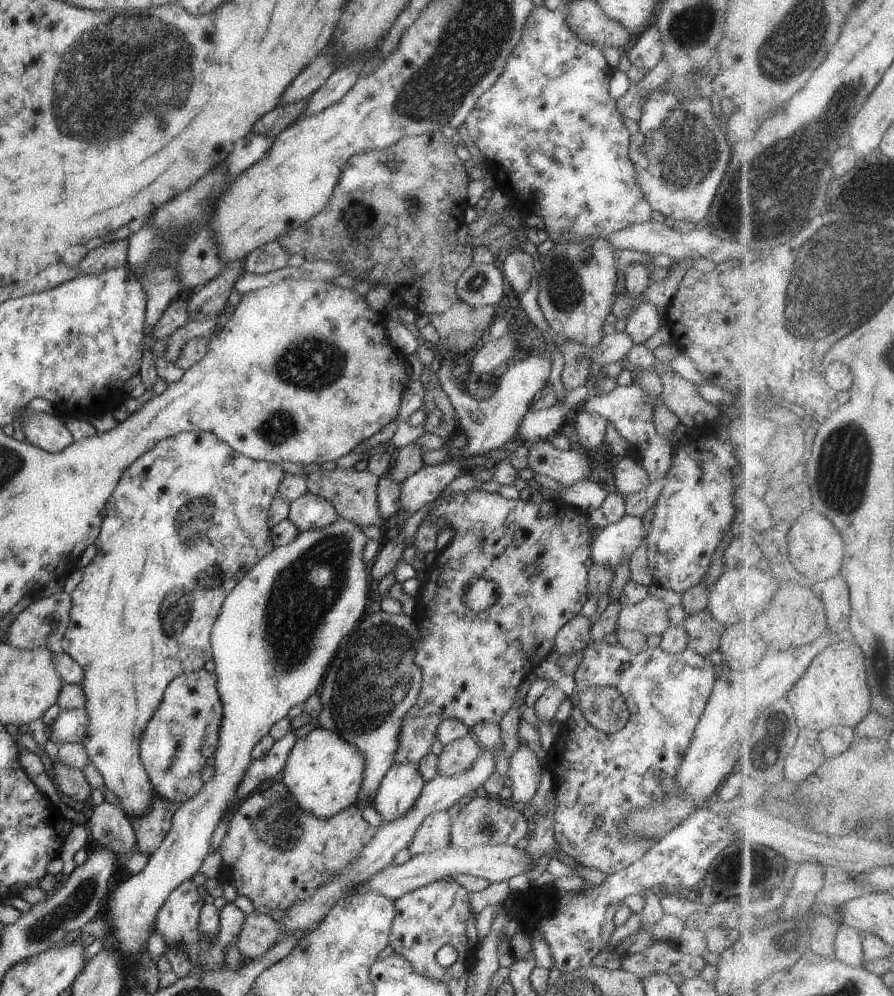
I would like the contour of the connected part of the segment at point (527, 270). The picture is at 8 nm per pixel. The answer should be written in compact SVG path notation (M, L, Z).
M520 249L510 252L499 267L510 286L520 295L530 288L530 278L536 274L534 258Z

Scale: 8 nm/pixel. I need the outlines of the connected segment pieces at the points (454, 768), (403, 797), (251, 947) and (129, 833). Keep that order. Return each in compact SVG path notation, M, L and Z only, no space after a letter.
M472 733L449 742L443 746L441 754L437 756L437 774L457 777L466 772L482 752L482 745Z
M392 765L373 796L372 805L381 814L381 822L402 818L415 805L424 785L417 765Z
M254 911L246 915L237 948L244 961L260 958L269 948L272 948L280 939L281 928L279 922L270 915Z
M104 802L96 808L88 808L85 827L89 830L91 842L100 847L113 850L117 855L130 855L137 848L137 838L129 816L122 807Z

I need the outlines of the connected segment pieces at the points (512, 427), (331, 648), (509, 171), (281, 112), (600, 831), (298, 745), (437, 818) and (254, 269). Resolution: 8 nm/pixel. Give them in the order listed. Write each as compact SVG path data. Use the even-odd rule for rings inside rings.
M426 315L412 319L426 343L433 343L443 356L441 368L436 374L444 392L448 395L450 402L456 410L460 420L460 430L464 431L467 437L466 447L461 450L461 458L467 459L512 446L514 436L516 436L520 423L526 416L532 400L537 396L538 390L544 388L547 382L549 382L548 376L550 368L552 368L552 354L550 351L546 350L544 354L533 352L525 359L512 360L510 366L496 381L497 389L494 395L485 401L480 401L473 397L472 393L461 392L456 388L451 369L453 360L458 355L452 349L441 344L441 338L436 328L434 328L431 319Z
M342 518L320 530L300 531L290 544L275 546L252 570L247 571L222 603L211 632L217 691L223 704L223 719L214 753L216 773L212 780L204 783L198 794L182 802L173 814L169 833L148 857L146 866L137 875L121 876L117 889L104 902L103 914L111 925L107 939L124 958L126 975L128 964L138 965L141 954L146 951L158 911L170 893L184 881L190 880L211 852L210 838L253 761L252 749L269 735L270 728L278 720L287 716L290 708L304 704L318 692L323 676L340 648L340 642L344 636L349 637L350 632L354 632L362 620L362 614L366 614L368 572L365 566L367 558L362 553L368 539L361 527Z
M544 5L538 6L538 8L534 7L532 14L528 16L524 23L520 42L512 49L506 59L502 74L481 97L478 97L477 104L469 112L464 122L466 123L466 128L468 128L469 138L489 162L490 172L497 181L496 188L508 196L510 204L520 211L523 216L535 214L542 218L545 230L555 244L578 241L591 236L608 238L616 231L625 229L633 224L648 222L652 218L650 203L643 197L642 191L639 189L639 184L635 177L635 168L629 159L630 132L624 125L624 117L617 109L617 100L609 91L612 73L613 68L608 65L602 49L581 41L568 28L562 9L550 11Z
M307 100L289 105L278 105L254 124L254 134L275 138L303 113Z
M600 640L593 646L589 644L586 649L574 676L576 688L615 688L625 698L629 710L628 722L618 732L600 733L580 710L574 708L548 751L544 769L551 772L555 784L554 836L557 846L576 864L611 875L642 858L654 844L651 839L628 839L619 829L619 824L630 811L653 805L666 796L660 781L665 776L673 778L676 774L722 666L719 660L703 657L688 648L670 654L660 647L647 647L635 655L619 644L610 645ZM596 818L603 819L601 826L594 823Z
M321 726L313 729L308 735L297 738L295 745L292 747L290 754L288 755L284 771L284 777L282 778L282 783L286 785L286 788L297 798L299 805L307 812L318 818L330 818L335 814L338 814L342 809L348 808L356 804L359 794L361 793L361 786L363 783L363 772L365 771L366 755L362 752L355 744L344 740L340 735L337 735L334 731L327 728L322 728Z
M447 811L429 814L416 829L407 849L414 855L421 855L444 849L451 842L453 824Z
M267 242L253 250L242 262L243 270L252 274L265 275L272 270L288 266L291 254L278 242Z

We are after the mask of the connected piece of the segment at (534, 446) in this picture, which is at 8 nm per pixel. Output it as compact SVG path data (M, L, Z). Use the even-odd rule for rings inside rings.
M549 439L535 441L528 444L528 447L529 468L557 480L562 487L591 478L594 463L585 452L557 449Z

